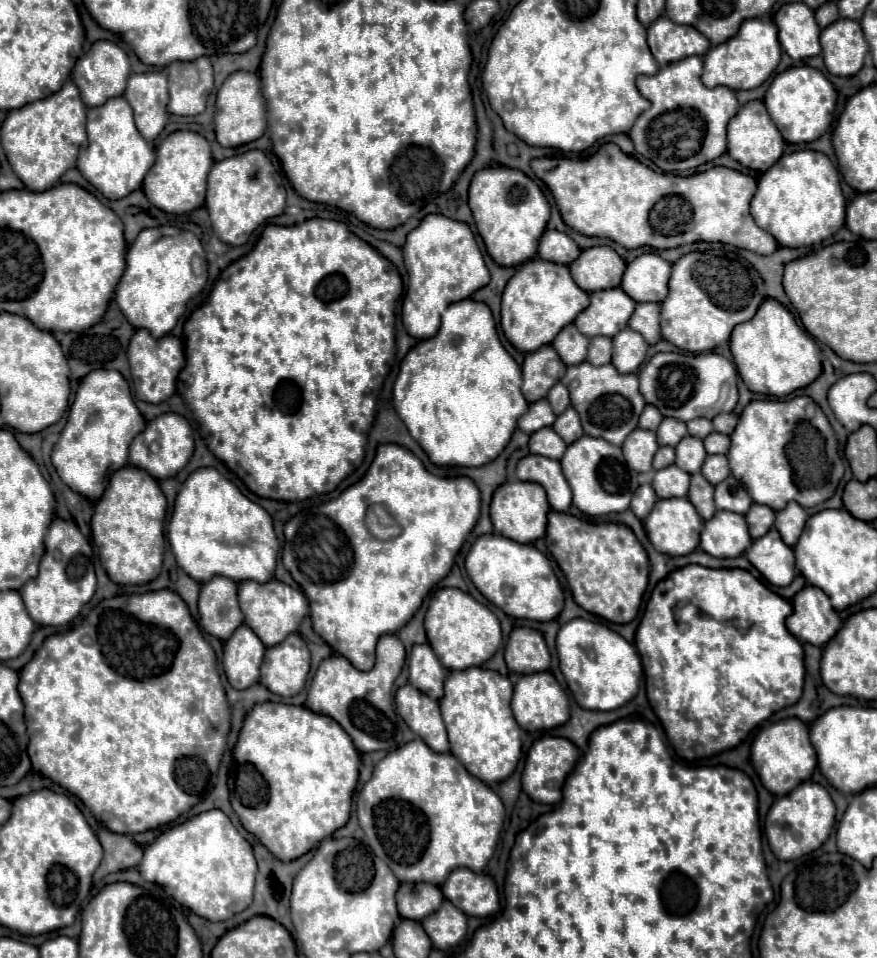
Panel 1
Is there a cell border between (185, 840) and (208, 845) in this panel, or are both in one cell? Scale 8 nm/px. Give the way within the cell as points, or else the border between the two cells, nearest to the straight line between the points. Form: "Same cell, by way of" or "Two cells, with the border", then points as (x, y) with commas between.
Same cell, by way of (195, 855)

